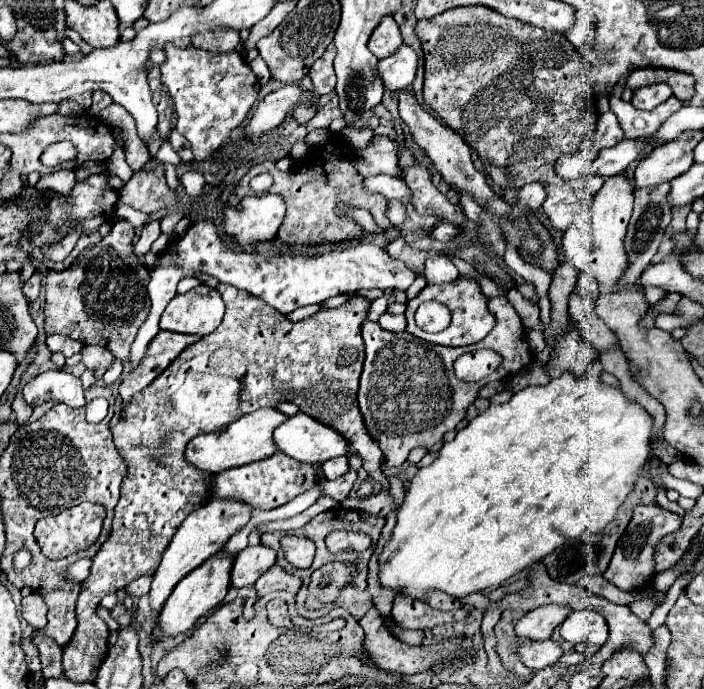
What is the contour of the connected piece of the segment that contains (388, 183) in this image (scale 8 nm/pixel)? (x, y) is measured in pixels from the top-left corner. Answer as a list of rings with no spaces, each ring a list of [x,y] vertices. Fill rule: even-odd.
[[[388,176],[364,178],[364,188],[382,194],[388,200],[400,200],[404,204],[412,204],[412,190],[406,186],[402,178],[388,178]]]

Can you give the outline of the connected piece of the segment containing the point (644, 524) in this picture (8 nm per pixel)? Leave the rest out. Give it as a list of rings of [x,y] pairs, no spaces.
[[[656,504],[652,506],[634,506],[634,514],[632,520],[626,528],[626,532],[622,534],[622,538],[618,540],[616,552],[612,556],[612,562],[608,566],[608,570],[604,572],[604,578],[612,584],[616,584],[622,590],[642,590],[646,588],[646,584],[652,580],[654,574],[654,548],[656,544],[670,532],[676,532],[682,524],[682,518],[674,512],[668,512]]]

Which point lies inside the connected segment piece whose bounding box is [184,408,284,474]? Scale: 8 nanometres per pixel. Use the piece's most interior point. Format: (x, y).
(248, 439)

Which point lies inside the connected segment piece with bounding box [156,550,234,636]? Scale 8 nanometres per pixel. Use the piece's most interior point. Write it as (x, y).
(204, 588)

